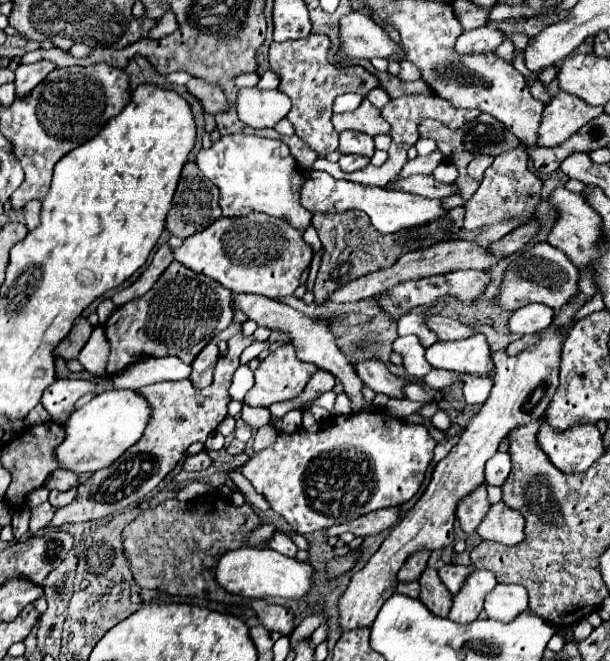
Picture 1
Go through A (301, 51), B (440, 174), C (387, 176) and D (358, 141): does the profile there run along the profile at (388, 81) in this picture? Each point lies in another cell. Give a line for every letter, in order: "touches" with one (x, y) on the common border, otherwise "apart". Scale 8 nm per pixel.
A: touches (377, 79)
B: apart
C: touches (411, 94)
D: apart

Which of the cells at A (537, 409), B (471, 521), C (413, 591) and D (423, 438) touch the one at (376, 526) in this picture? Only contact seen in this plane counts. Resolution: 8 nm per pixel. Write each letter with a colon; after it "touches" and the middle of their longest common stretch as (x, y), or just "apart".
A: touches (396, 522)
B: apart
C: apart
D: touches (360, 516)

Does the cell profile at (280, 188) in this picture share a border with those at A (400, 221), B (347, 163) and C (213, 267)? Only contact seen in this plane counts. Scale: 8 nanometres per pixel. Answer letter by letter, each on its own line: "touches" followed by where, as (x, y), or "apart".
A: touches (300, 195)
B: apart
C: touches (286, 222)

